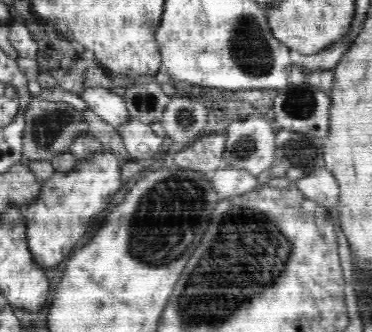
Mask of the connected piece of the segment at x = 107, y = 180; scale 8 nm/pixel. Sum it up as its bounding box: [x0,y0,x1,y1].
[23,150,123,269]

